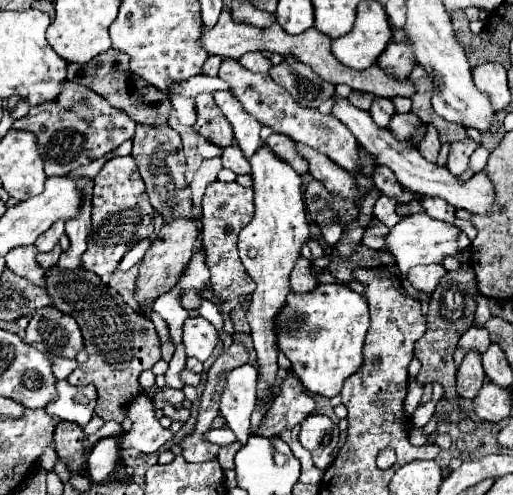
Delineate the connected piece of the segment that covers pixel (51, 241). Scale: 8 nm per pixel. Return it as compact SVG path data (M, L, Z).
M58 219L46 233L42 233L42 237L38 237L38 241L34 245L38 247L38 251L50 251L58 243L62 233L64 233L64 221Z

